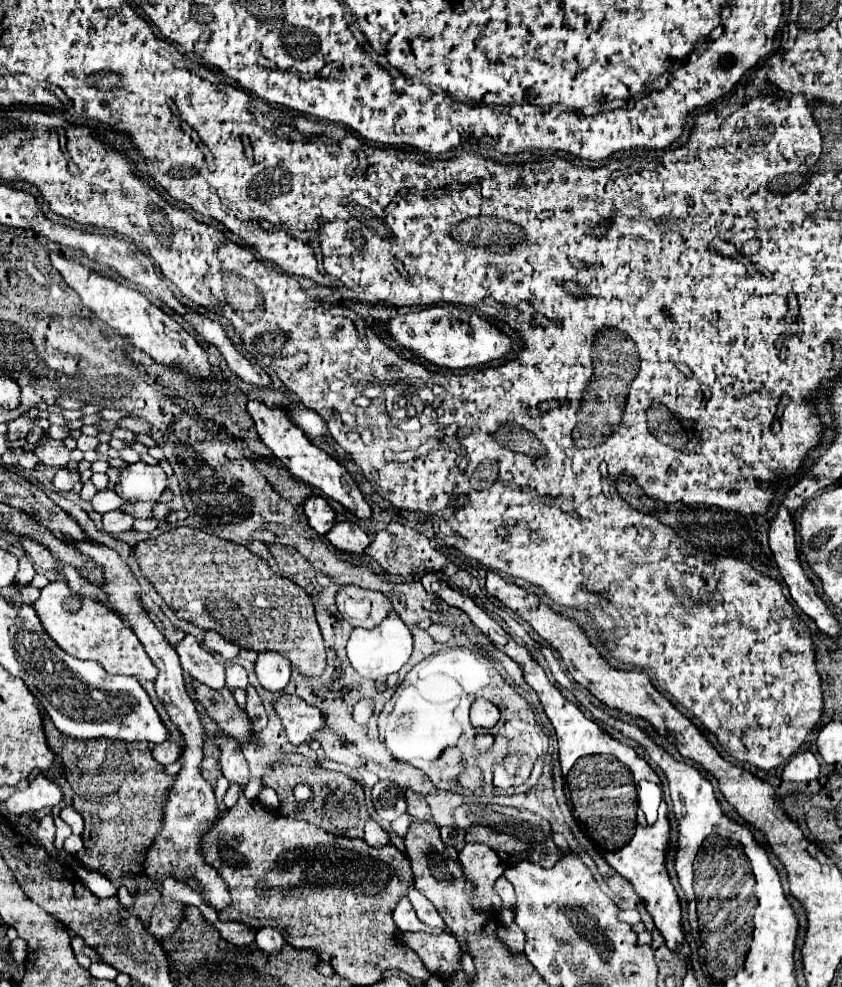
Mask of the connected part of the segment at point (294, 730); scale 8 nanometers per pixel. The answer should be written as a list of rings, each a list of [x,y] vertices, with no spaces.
[[[287,694],[279,696],[273,702],[277,716],[287,732],[287,738],[293,746],[309,742],[317,730],[325,726],[325,716],[319,708],[307,704],[303,698]]]

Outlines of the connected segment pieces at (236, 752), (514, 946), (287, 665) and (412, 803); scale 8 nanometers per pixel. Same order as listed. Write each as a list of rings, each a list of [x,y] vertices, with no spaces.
[[[217,736],[215,742],[217,742],[217,748],[221,752],[219,762],[221,762],[223,776],[229,782],[235,782],[239,786],[247,784],[249,782],[249,768],[247,768],[247,760],[243,758],[241,744],[227,738],[227,736]]]
[[[511,924],[507,928],[499,928],[497,936],[511,948],[511,952],[523,952],[523,944],[525,944],[525,934],[517,924]]]
[[[261,652],[255,664],[259,684],[271,692],[281,692],[291,678],[291,662],[279,652]]]
[[[407,790],[405,794],[407,794],[407,812],[409,812],[413,818],[417,818],[417,820],[433,820],[431,808],[429,808],[429,804],[425,802],[423,796],[419,796],[419,794],[411,792],[411,790]]]

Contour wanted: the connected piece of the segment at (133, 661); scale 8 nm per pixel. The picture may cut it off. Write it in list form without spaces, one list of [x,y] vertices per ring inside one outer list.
[[[67,580],[49,582],[43,590],[39,600],[35,602],[35,610],[43,622],[47,634],[71,656],[81,660],[95,660],[99,662],[109,674],[129,674],[135,678],[155,680],[159,670],[143,650],[133,628],[123,624],[121,616],[111,610],[103,602],[95,602],[91,598],[83,598],[75,594]]]

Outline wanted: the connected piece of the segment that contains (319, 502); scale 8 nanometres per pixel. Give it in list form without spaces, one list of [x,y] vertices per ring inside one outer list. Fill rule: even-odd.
[[[313,494],[305,500],[305,516],[309,520],[309,526],[317,534],[327,534],[327,530],[331,530],[331,526],[335,524],[333,508],[327,504],[325,498],[321,498],[317,494]]]

